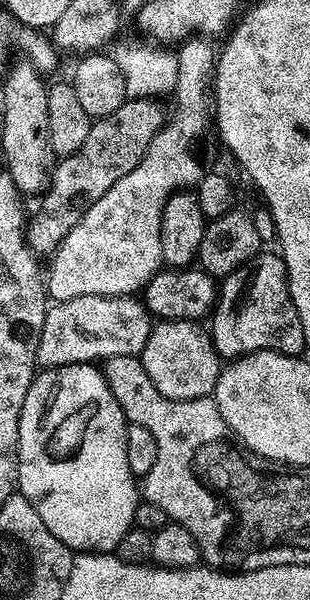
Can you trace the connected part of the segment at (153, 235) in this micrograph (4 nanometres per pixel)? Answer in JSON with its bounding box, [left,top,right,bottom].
[46,36,217,302]

